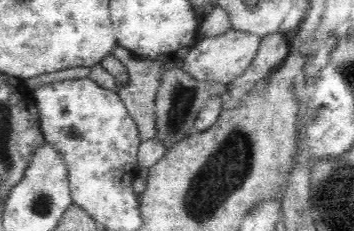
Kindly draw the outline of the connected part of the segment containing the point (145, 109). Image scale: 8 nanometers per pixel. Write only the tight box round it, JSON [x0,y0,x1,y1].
[111,44,166,142]

